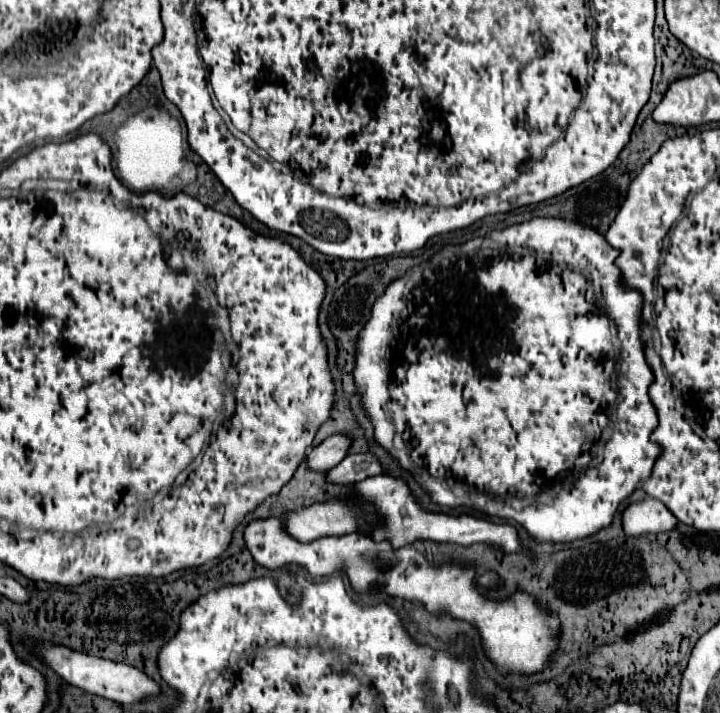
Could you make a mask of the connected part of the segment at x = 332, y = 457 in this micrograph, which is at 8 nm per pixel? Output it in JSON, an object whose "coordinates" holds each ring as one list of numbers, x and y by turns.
{"coordinates":[[332,435,332,437,324,439,320,445,310,449,310,453,306,455,306,463,316,473,328,471,346,457,348,447,350,447,350,441,346,435]]}

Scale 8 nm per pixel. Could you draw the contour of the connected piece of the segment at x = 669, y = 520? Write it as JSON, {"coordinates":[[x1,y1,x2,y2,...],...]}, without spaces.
{"coordinates":[[648,497,640,503,632,503,624,511,624,531,626,535,646,535,664,533,676,527,676,517,656,499]]}

